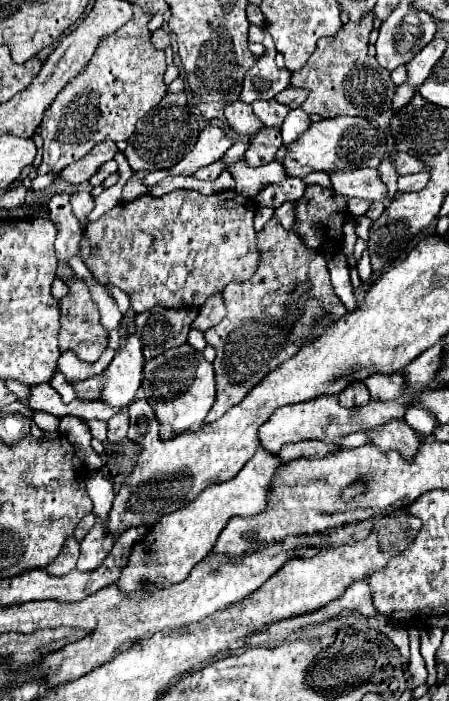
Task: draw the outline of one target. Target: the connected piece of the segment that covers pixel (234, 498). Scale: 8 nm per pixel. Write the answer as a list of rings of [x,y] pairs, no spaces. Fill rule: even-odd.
[[[258,449],[254,457],[244,465],[244,469],[236,475],[236,479],[230,479],[228,483],[212,485],[198,499],[188,503],[184,509],[164,515],[160,523],[156,523],[130,553],[128,567],[124,567],[122,577],[118,581],[118,587],[122,591],[140,591],[142,583],[152,583],[154,587],[168,587],[172,583],[180,583],[184,577],[190,575],[192,567],[200,563],[212,547],[216,545],[216,539],[220,531],[226,527],[226,523],[232,517],[254,517],[266,511],[268,505],[268,491],[272,487],[276,469],[284,465],[284,461],[264,449]]]

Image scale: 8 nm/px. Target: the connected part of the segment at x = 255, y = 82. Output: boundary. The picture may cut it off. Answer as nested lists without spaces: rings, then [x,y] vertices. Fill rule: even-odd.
[[[250,25],[250,43],[263,43],[264,55],[256,61],[256,65],[244,75],[240,101],[252,103],[256,99],[274,99],[276,93],[284,91],[290,85],[290,71],[276,67],[276,48],[272,36],[264,27]]]

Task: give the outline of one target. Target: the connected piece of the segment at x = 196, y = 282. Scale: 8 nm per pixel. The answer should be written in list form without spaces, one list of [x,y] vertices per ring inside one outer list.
[[[172,191],[158,199],[146,193],[134,201],[120,201],[98,221],[90,223],[80,239],[80,255],[98,283],[112,283],[128,293],[134,313],[144,313],[154,305],[168,309],[200,307],[210,295],[222,293],[230,281],[248,281],[254,275],[258,263],[254,205],[250,207],[234,191],[210,197],[198,191]]]

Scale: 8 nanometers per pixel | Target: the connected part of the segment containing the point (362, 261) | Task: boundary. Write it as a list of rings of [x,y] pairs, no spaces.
[[[368,251],[363,252],[356,266],[357,266],[361,281],[364,282],[365,279],[369,279],[371,263],[370,263],[370,256]]]

